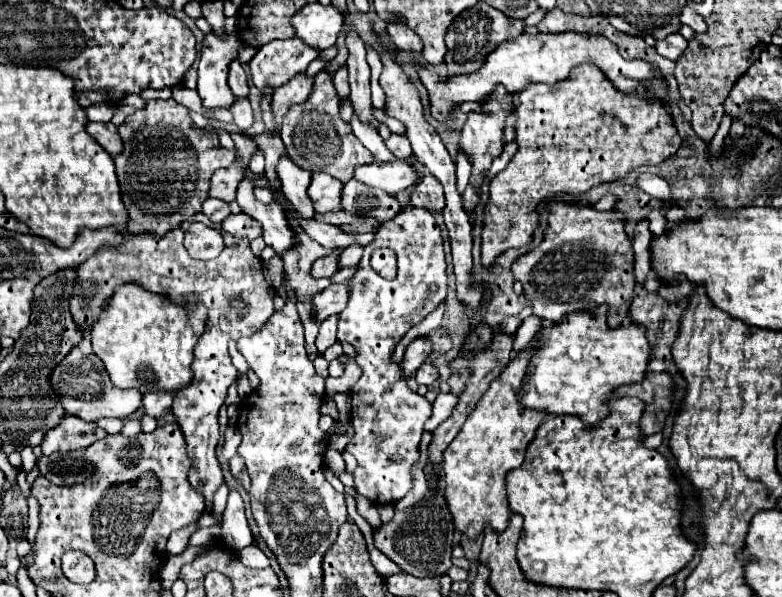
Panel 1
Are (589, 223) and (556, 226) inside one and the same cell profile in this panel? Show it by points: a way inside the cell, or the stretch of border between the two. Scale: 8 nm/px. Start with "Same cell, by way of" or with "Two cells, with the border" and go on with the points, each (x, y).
Same cell, by way of (588, 225), (566, 225)

